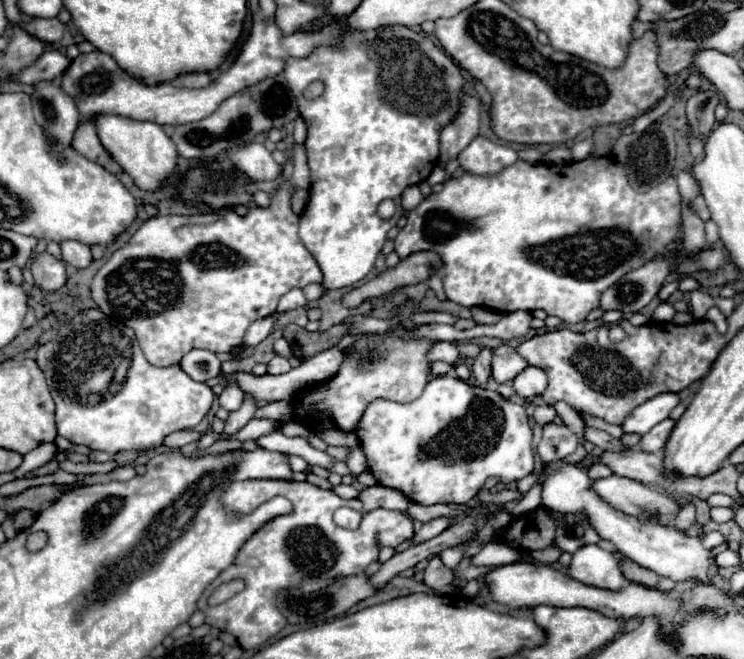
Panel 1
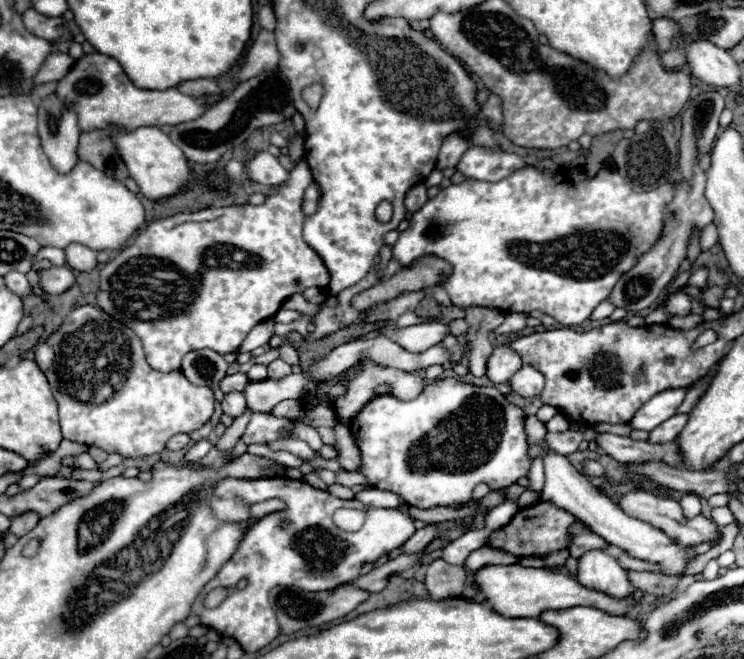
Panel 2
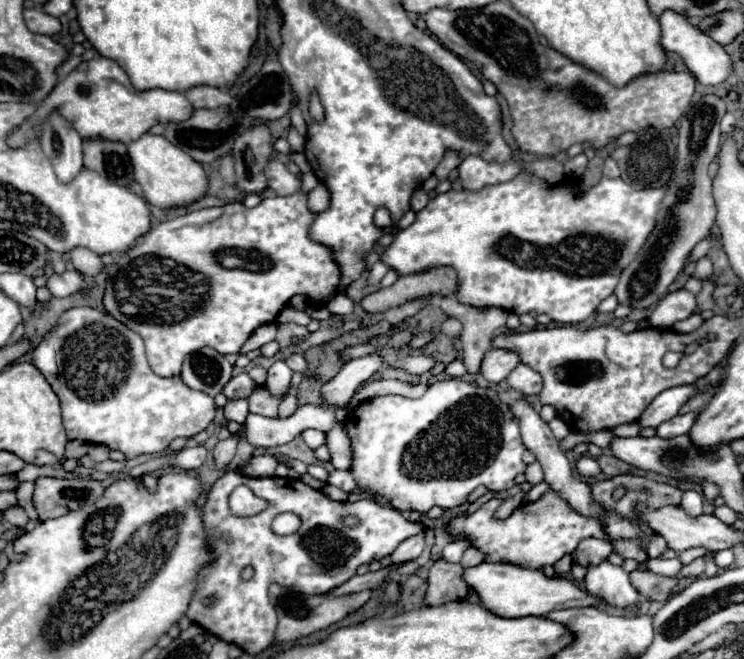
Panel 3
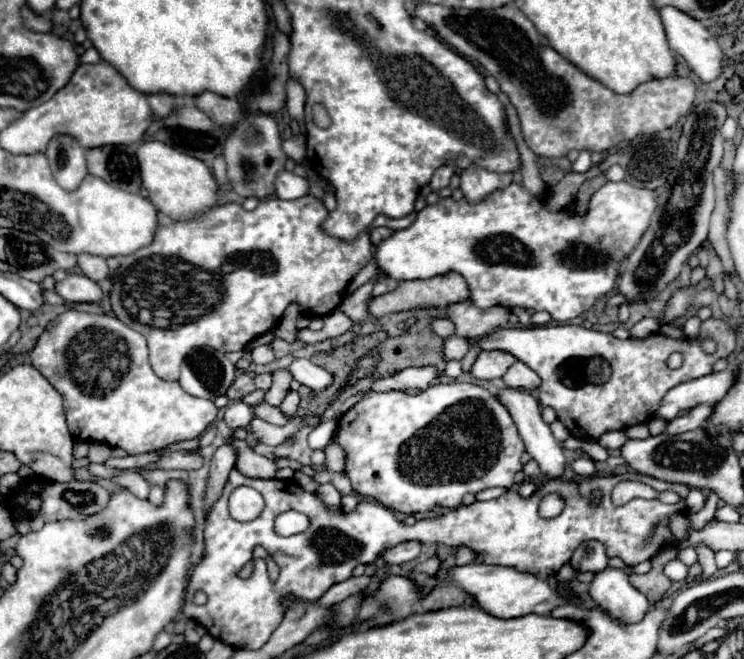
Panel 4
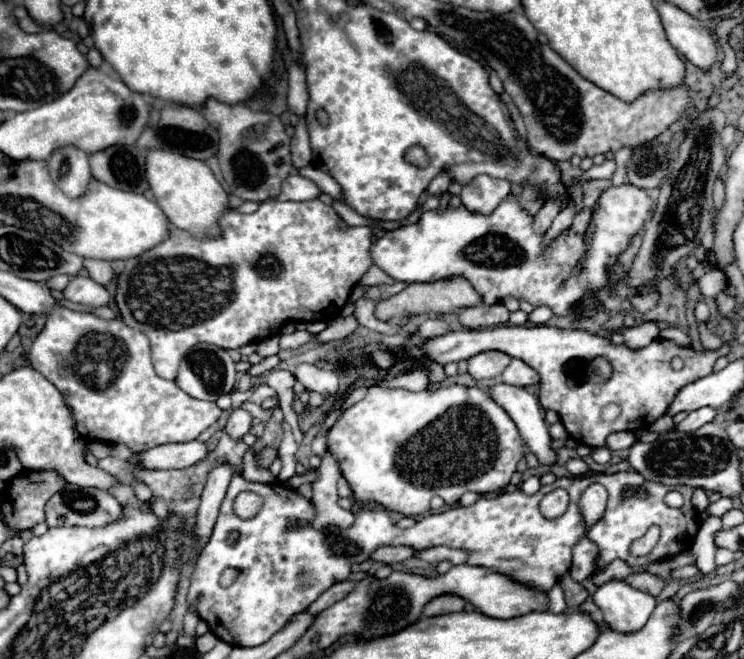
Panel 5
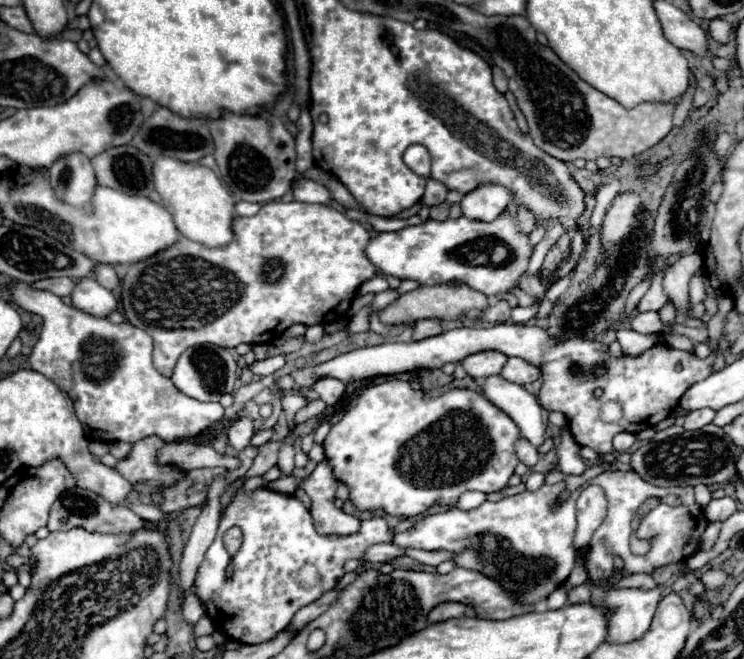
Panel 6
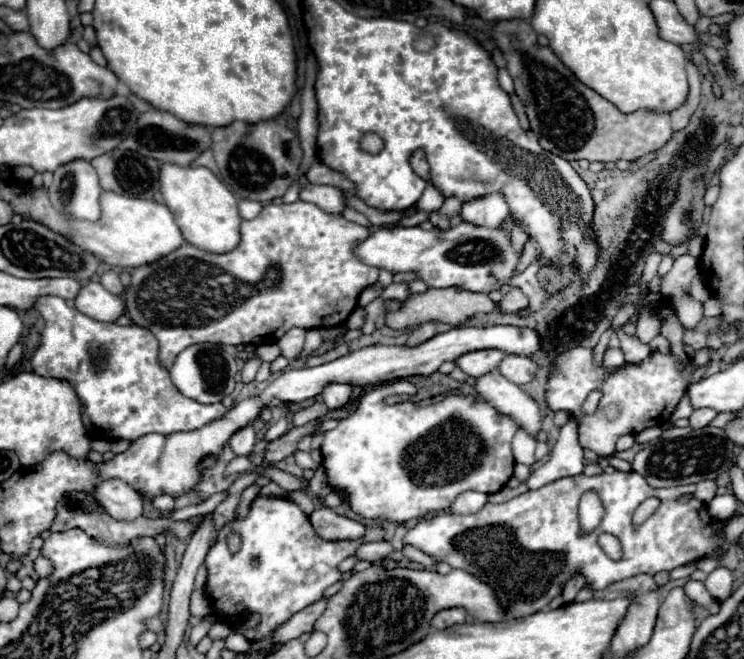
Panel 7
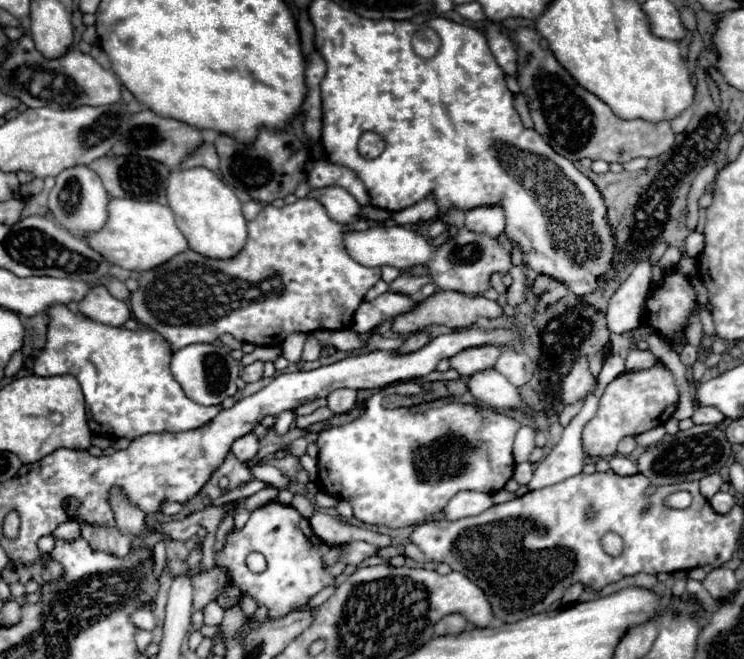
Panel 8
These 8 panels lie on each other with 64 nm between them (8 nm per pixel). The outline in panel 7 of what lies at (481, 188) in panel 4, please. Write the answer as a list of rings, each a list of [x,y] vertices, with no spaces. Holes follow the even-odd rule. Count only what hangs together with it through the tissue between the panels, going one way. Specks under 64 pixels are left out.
[[[490,194],[462,204],[462,220],[484,228],[500,228],[508,216],[508,204],[502,194]]]

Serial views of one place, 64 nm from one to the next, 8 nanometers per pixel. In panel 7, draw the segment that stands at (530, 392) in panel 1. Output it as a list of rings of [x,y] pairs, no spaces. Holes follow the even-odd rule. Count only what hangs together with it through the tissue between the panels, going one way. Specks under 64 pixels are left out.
[[[506,354],[504,360],[502,360],[500,366],[498,366],[498,372],[500,372],[504,378],[508,378],[510,382],[522,386],[522,384],[526,384],[526,382],[530,382],[530,380],[534,378],[536,368],[538,368],[538,366],[536,366],[534,360],[528,358],[528,356]]]

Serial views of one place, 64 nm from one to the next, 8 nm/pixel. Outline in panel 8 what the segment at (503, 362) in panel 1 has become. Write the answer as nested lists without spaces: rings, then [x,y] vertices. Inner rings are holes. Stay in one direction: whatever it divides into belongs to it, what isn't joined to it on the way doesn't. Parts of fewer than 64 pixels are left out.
[[[476,346],[476,348],[466,348],[464,352],[458,352],[450,360],[450,368],[458,370],[460,376],[468,378],[474,372],[492,368],[500,356],[502,348],[498,346]]]

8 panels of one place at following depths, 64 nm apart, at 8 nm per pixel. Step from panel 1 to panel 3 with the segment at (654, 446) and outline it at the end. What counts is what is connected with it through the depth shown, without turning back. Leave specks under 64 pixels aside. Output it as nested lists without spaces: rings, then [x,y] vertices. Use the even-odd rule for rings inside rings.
[[[688,412],[688,414],[674,416],[672,420],[668,420],[668,422],[658,426],[658,436],[662,436],[662,438],[674,438],[674,436],[690,432],[692,424],[696,422],[696,416],[698,416],[698,412]]]

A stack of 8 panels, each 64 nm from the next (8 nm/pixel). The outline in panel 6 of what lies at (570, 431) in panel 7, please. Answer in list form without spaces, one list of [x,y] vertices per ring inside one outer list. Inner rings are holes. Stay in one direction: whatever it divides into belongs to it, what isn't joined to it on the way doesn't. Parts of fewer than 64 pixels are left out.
[[[568,426],[562,428],[562,434],[558,438],[558,446],[556,446],[556,468],[562,474],[582,474],[586,470],[584,460],[580,460],[580,446],[576,444],[576,440],[572,440],[572,432],[568,432]],[[532,472],[532,474],[524,480],[526,490],[538,490],[538,488],[544,484],[546,476],[548,476],[548,472]]]

